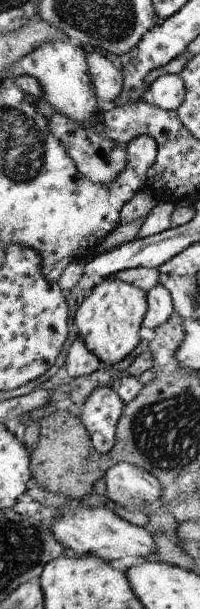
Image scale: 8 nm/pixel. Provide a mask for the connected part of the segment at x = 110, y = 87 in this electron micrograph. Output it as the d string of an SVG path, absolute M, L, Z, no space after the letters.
M95 51L87 54L89 73L96 89L97 103L114 103L121 100L125 90L124 75L115 62Z

